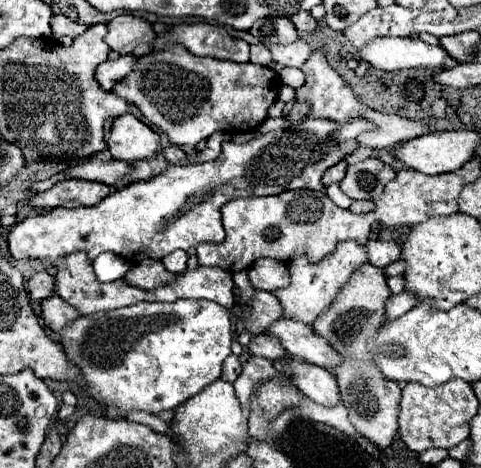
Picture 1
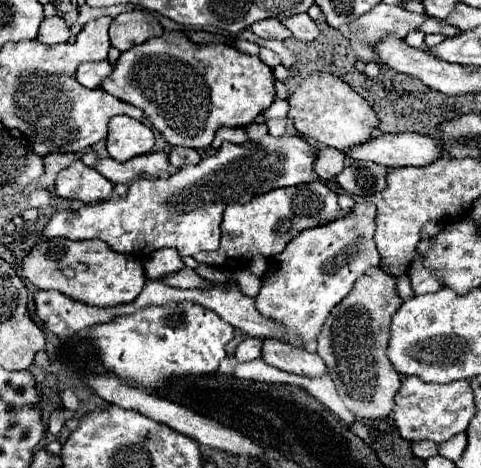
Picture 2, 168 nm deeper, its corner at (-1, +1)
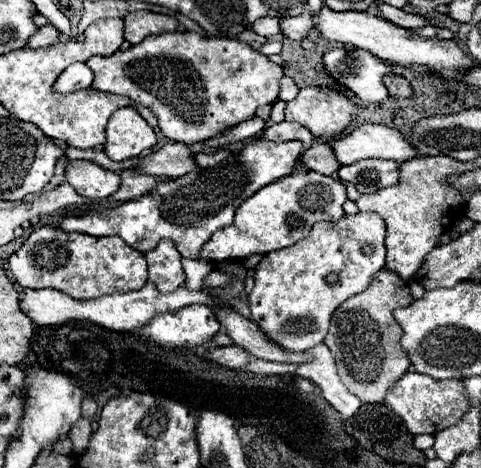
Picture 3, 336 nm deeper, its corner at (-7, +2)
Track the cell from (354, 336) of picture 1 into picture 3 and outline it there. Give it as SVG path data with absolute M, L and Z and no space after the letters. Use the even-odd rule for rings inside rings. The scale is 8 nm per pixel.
M380 270L374 276L368 290L348 298L334 312L324 344L330 348L330 352L336 358L342 382L348 386L352 394L356 394L364 402L370 402L370 404L384 402L386 390L394 386L396 380L410 366L410 358L404 350L400 356L398 342L402 338L402 328L392 314L396 308L402 308L408 304L412 304L408 284L400 276L396 276L396 272Z

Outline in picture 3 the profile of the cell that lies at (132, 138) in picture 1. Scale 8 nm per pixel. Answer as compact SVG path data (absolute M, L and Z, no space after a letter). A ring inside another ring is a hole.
M136 108L116 110L106 124L104 152L110 160L126 160L148 152L156 144L154 128L138 114Z

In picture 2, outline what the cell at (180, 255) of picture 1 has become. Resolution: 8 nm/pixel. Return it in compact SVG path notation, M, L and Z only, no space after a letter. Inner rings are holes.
M160 249L150 255L150 259L144 263L144 271L150 279L160 279L168 273L180 271L184 267L180 255L176 249Z

